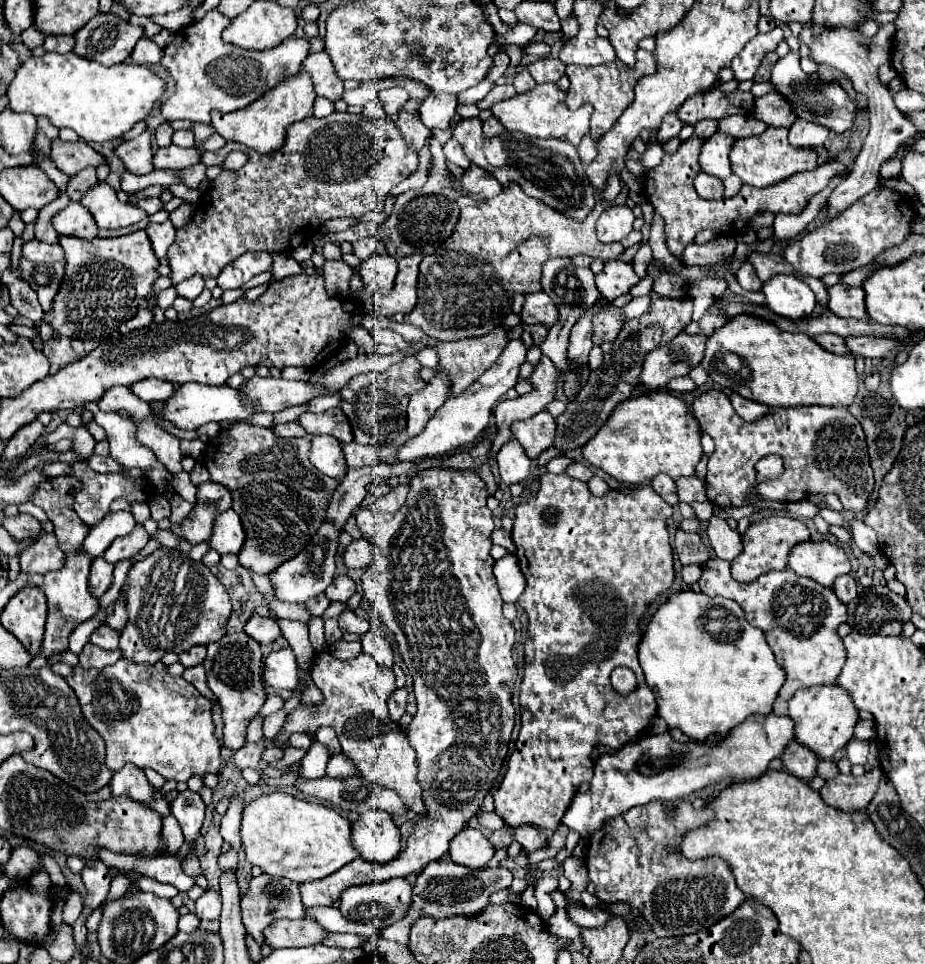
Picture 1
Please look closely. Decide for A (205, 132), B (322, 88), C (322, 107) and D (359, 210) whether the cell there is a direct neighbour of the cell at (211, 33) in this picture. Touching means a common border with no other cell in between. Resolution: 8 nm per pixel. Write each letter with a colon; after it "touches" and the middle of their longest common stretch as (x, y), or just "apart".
A: touches (190, 120)
B: touches (302, 61)
C: apart
D: apart

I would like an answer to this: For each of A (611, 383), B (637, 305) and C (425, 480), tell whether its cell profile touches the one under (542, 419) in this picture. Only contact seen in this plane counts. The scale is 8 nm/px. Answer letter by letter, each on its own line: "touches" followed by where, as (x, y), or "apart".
A: touches (556, 432)
B: apart
C: apart

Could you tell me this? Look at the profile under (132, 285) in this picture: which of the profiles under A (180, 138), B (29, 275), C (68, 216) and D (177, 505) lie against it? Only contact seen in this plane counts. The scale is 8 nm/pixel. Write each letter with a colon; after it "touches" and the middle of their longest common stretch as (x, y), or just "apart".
A: apart
B: touches (62, 276)
C: touches (78, 237)
D: apart

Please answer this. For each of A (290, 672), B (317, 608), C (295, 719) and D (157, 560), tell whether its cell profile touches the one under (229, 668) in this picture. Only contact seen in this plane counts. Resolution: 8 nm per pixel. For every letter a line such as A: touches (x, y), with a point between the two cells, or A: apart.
A: touches (262, 671)
B: apart
C: apart
D: touches (217, 639)

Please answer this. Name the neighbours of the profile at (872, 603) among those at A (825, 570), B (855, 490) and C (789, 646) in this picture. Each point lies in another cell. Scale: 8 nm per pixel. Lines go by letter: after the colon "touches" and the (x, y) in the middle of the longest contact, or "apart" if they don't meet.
A: apart
B: apart
C: touches (847, 613)

